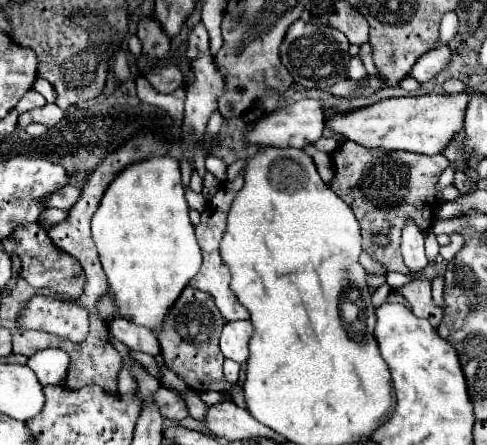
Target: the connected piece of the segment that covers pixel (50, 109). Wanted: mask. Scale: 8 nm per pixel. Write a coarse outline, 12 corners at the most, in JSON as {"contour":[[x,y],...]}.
{"contour":[[55,103],[19,115],[19,125],[31,121],[53,127],[63,119],[63,111]]}

